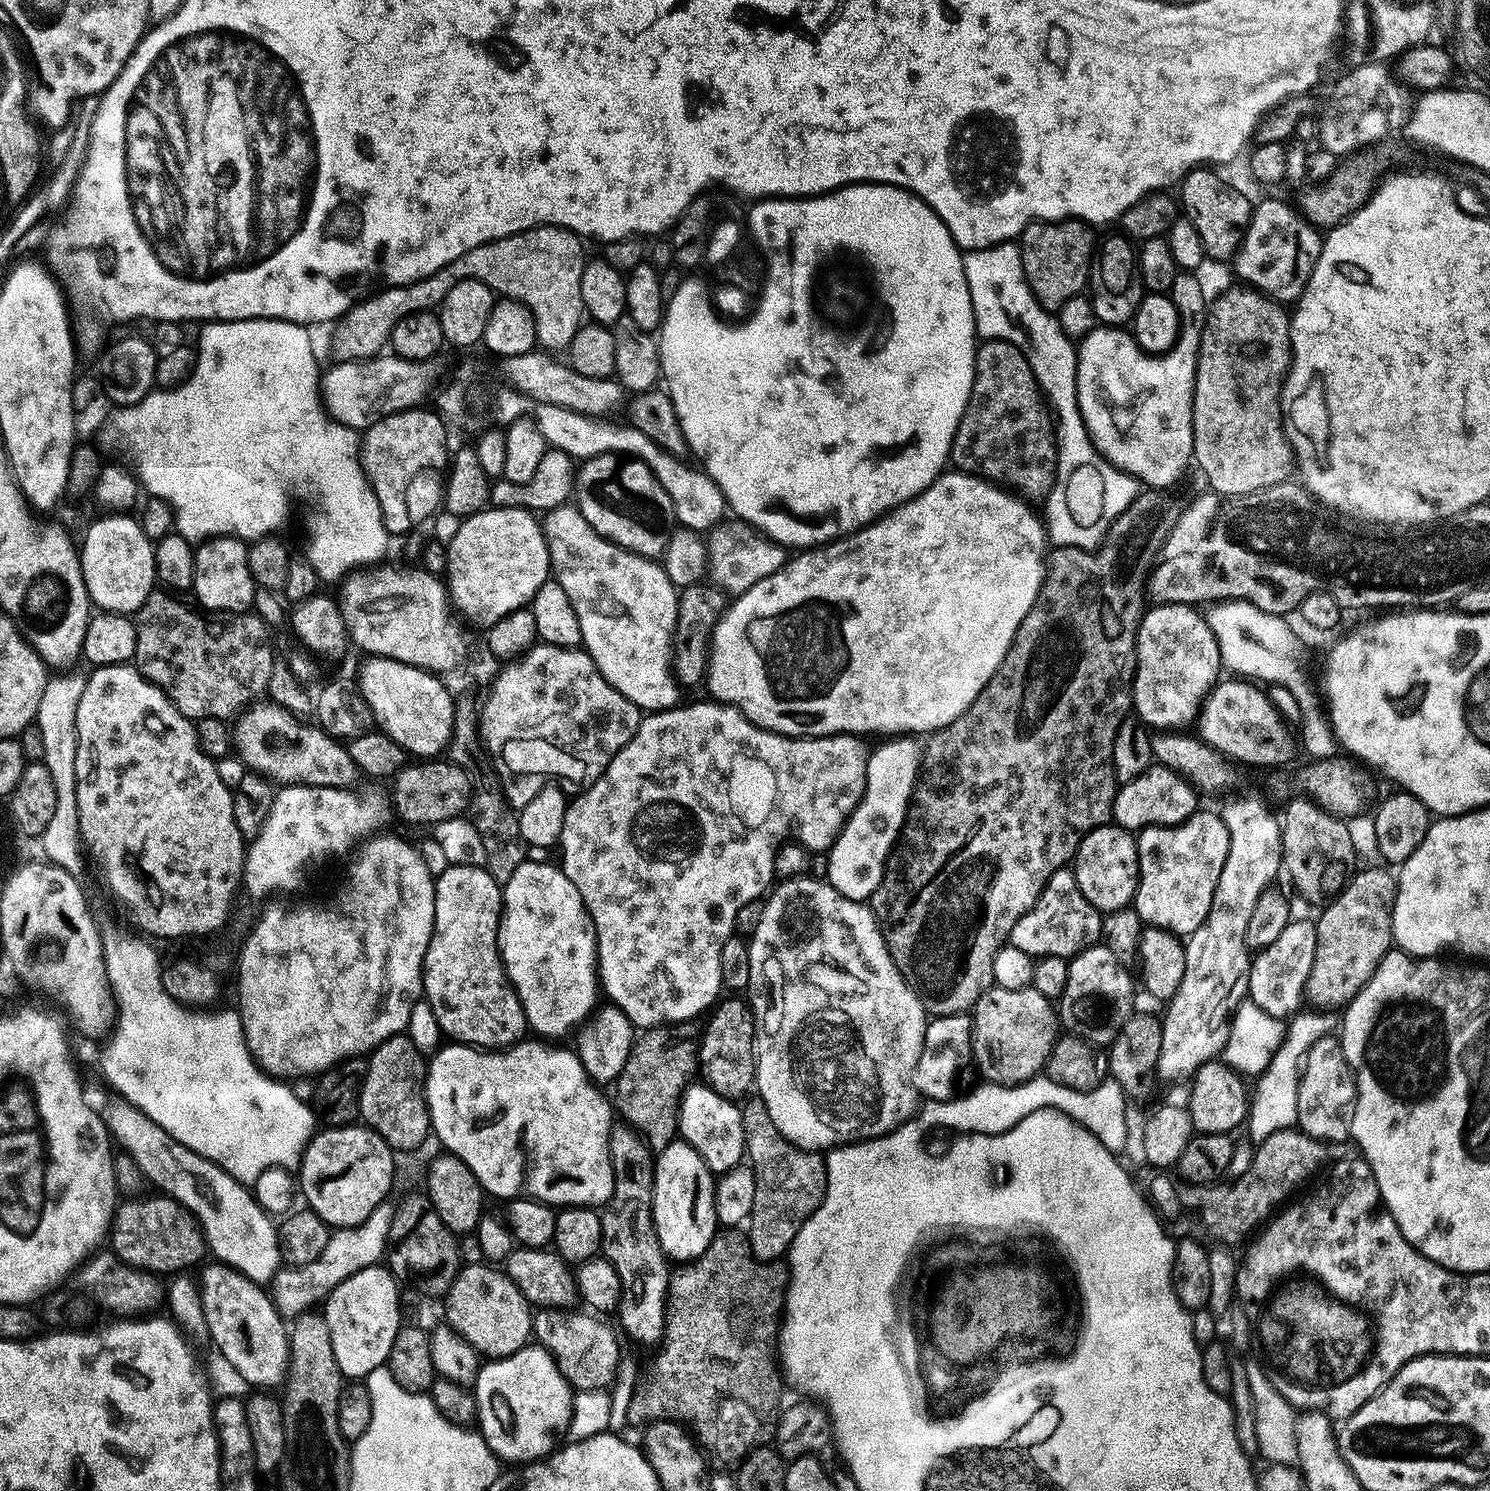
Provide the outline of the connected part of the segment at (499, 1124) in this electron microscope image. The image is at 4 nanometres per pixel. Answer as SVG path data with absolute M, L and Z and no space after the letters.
M521 1039L503 1050L481 1050L448 1042L445 1048L430 1056L424 1077L424 1096L428 1100L431 1131L444 1143L445 1153L457 1156L470 1166L474 1178L478 1178L489 1197L501 1196L508 1202L521 1195L521 1148L524 1184L531 1199L549 1206L603 1206L614 1190L614 1170L608 1149L614 1123L613 1105L588 1077L575 1051L551 1048L548 1045L551 1043L528 1039Z

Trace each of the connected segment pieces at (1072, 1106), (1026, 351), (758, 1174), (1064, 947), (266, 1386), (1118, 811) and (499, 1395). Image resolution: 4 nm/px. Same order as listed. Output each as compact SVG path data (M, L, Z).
M1041 1074L1021 1084L980 1082L977 1088L970 1089L965 1096L957 1094L950 1100L925 1099L922 1108L928 1111L928 1120L921 1119L920 1128L926 1134L931 1133L931 1128L953 1128L956 1134L993 1136L1018 1126L1018 1122L1034 1114L1034 1110L1053 1108L1090 1130L1090 1134L1094 1134L1094 1138L1098 1138L1106 1150L1120 1154L1128 1144L1127 1106L1125 1094L1114 1079L1106 1079L1094 1086L1094 1090L1083 1092L1070 1090L1070 1086L1058 1086L1058 1082Z
M1016 242L991 244L988 248L973 248L964 252L966 282L970 286L970 302L974 306L976 334L981 341L1005 340L1018 350L1030 362L1036 381L1044 399L1054 417L1056 434L1056 481L1048 491L1048 516L1046 531L1053 545L1061 548L1086 548L1095 550L1104 542L1110 526L1132 505L1138 495L1138 481L1135 476L1124 472L1107 460L1094 446L1088 433L1086 422L1078 406L1078 386L1076 385L1076 350L1077 345L1062 330L1059 319L1040 305L1034 298L1026 282L1026 274L1020 257L1020 245Z
M748 1098L740 1108L746 1156L756 1185L754 1206L746 1221L746 1235L752 1253L759 1260L780 1260L792 1247L798 1230L812 1217L823 1202L828 1185L828 1166L819 1152L808 1152L794 1146L770 1122L770 1114L759 1098Z
M1071 867L1059 868L1048 877L1034 906L1014 926L1010 943L1027 956L1062 956L1071 958L1092 947L1102 936L1102 913L1082 894Z
M212 1262L198 1278L205 1329L212 1335L224 1360L256 1390L276 1390L283 1385L288 1374L288 1333L286 1320L281 1316L273 1297L261 1285L246 1278L227 1264Z
M1153 763L1129 784L1119 785L1116 801L1112 803L1112 819L1119 827L1129 830L1159 828L1169 824L1181 824L1198 811L1197 789L1179 772Z
M532 1342L514 1354L489 1359L481 1363L480 1373L474 1385L478 1431L488 1448L501 1461L535 1462L551 1453L554 1448L551 1432L563 1433L572 1420L574 1389L558 1370L554 1358L539 1344Z

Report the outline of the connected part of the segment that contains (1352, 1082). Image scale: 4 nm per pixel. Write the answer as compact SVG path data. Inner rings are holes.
M1339 1035L1318 1038L1302 1061L1296 1119L1299 1131L1328 1146L1340 1144L1351 1137L1355 1109L1356 1073L1346 1062Z

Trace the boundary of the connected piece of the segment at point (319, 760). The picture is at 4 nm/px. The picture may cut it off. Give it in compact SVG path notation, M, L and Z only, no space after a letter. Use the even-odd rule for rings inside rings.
M253 703L235 721L235 749L251 771L259 772L277 785L305 784L311 788L355 789L358 769L347 747L335 736L329 736L323 728L304 723L308 722L303 722L276 703Z

